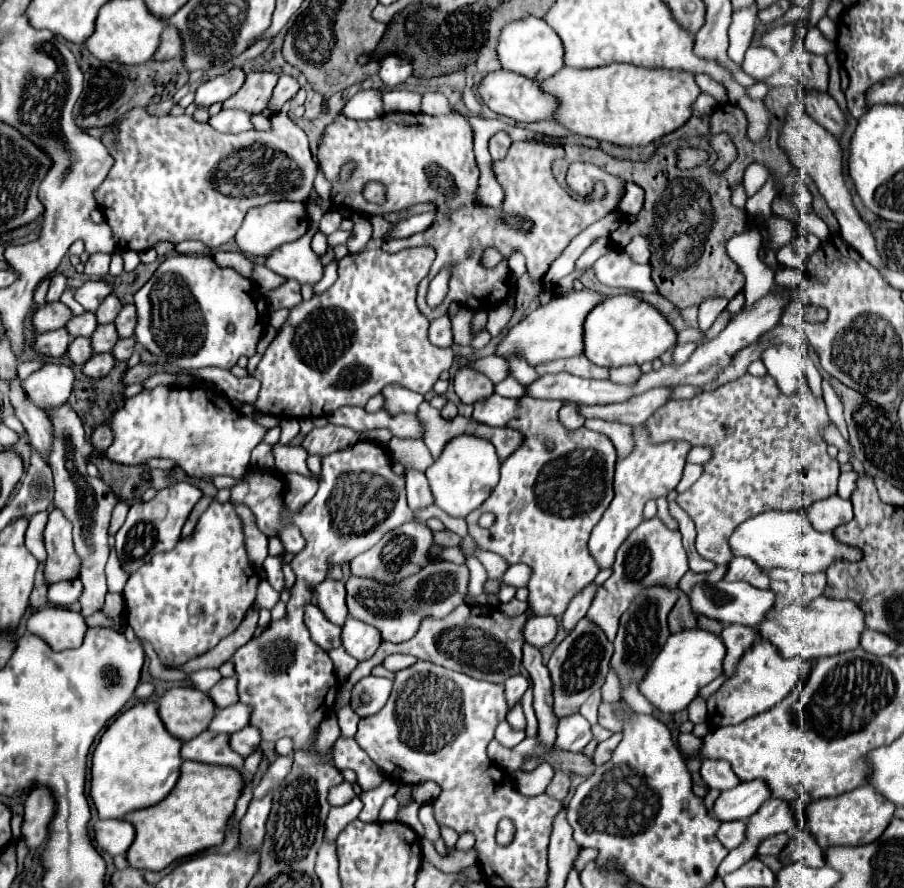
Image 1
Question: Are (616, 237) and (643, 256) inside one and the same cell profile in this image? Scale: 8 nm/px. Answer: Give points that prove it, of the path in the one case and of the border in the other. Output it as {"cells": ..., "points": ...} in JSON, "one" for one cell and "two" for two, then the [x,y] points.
{"cells":"two","points":[[622,249],[631,242],[631,239],[633,239],[633,237],[645,236],[650,242],[651,250],[648,264]]}

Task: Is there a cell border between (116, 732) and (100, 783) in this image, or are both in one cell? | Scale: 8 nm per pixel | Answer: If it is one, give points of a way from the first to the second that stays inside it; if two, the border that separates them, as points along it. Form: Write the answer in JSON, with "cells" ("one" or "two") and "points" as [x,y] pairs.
{"cells":"one","points":[[114,759]]}

